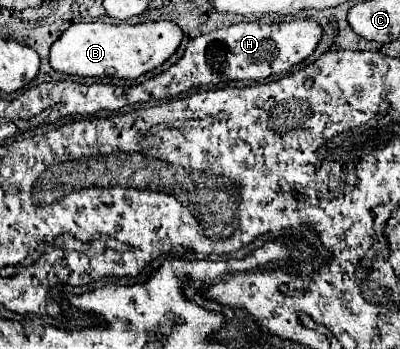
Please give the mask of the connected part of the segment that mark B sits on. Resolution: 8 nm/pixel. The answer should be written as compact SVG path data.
M171 21L147 23L79 23L71 25L49 49L49 63L57 73L79 77L137 79L167 61L181 43L181 29Z

